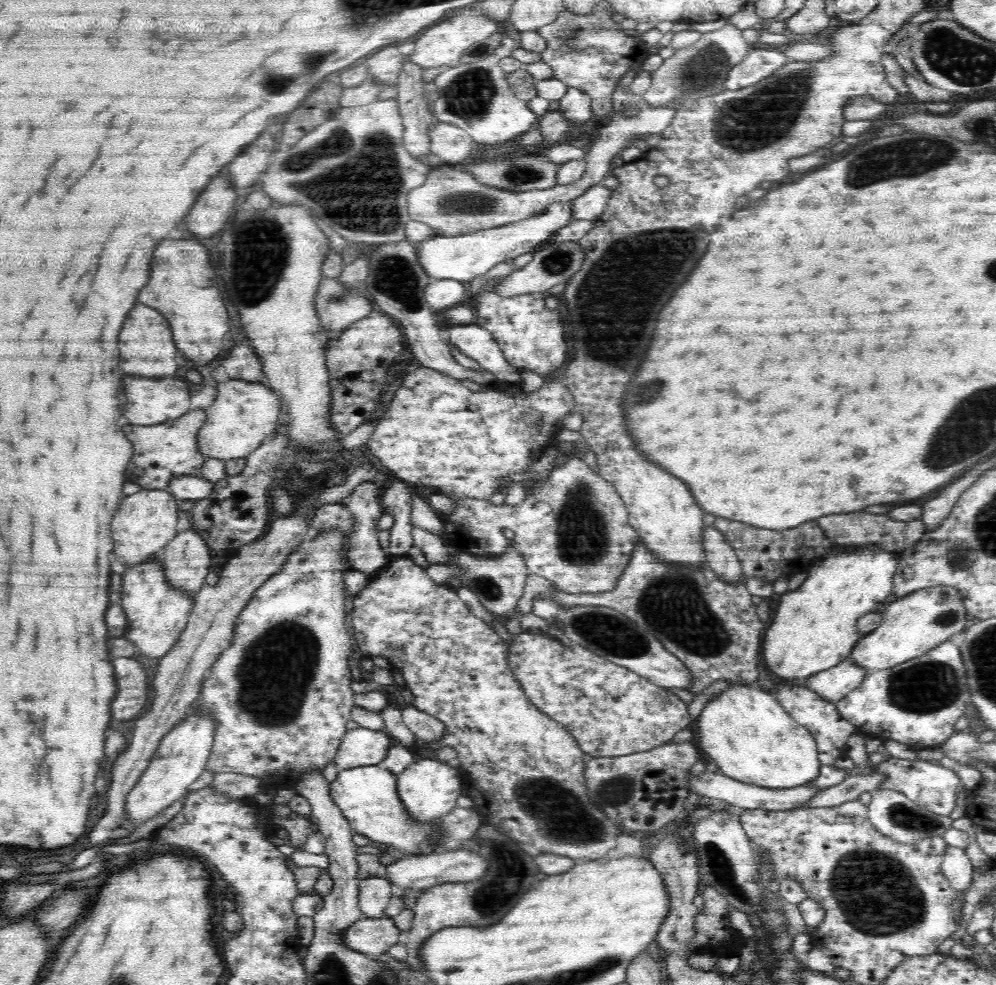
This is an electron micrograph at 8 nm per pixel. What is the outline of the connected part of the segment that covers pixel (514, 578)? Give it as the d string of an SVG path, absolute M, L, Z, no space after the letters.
M510 547L505 553L488 558L479 558L468 553L457 551L455 561L446 562L452 569L451 579L445 584L448 588L459 589L466 584L479 598L482 606L494 618L506 617L510 619L515 614L518 600L522 596L524 582L529 575L528 567L520 552Z

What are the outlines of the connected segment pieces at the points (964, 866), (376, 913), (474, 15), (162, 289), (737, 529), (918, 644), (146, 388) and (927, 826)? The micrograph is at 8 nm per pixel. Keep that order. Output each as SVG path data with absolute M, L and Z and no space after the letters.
M947 844L941 864L944 876L950 887L958 892L959 898L970 889L973 882L973 873L977 870L972 866L965 850Z
M378 875L359 879L359 883L359 909L366 917L384 917L385 908L390 902L390 898L397 892L392 881L386 879L384 876Z
M466 6L456 16L450 16L444 22L429 25L430 28L416 40L416 48L406 50L406 55L412 63L422 67L422 70L442 65L456 66L458 62L465 59L462 56L468 55L468 50L480 41L486 40L491 34L499 32L501 25L498 21L490 20L478 6Z
M164 238L160 246L156 246L152 260L152 274L144 290L138 294L138 302L160 310L174 334L174 342L178 350L192 358L194 364L208 364L218 358L222 350L222 342L228 326L228 308L224 308L220 290L216 288L216 274L210 266L208 250L196 240L170 240Z
M715 518L713 526L724 535L725 541L732 545L746 577L766 578L772 583L780 576L790 577L798 570L804 572L812 568L810 562L816 562L816 558L822 558L832 548L830 540L824 536L816 520L806 522L804 526L798 526L794 530L782 530L782 532L762 530L742 522L730 522L724 518Z
M948 585L931 586L927 589L917 590L915 593L907 594L890 605L884 605L882 610L883 622L868 635L864 635L856 644L856 647L850 652L850 659L862 666L867 671L869 670L888 670L898 666L903 662L910 661L911 658L916 658L927 653L930 649L950 641L950 638L955 634L965 631L971 623L970 617L965 610L960 591L956 587Z
M124 376L124 390L128 396L124 418L132 425L150 426L160 424L172 418L180 418L182 414L190 412L190 388L186 382L178 378L138 378L138 376Z
M892 789L874 790L871 793L867 817L879 833L904 844L917 843L933 836L942 837L949 828L952 828L953 822L951 817L934 814L901 792Z

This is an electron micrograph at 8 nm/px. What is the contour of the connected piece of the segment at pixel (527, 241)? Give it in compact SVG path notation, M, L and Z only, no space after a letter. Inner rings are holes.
M555 202L543 213L501 227L456 236L436 234L418 244L418 261L430 277L440 280L454 279L467 284L473 278L488 273L500 262L511 261L525 252L533 253L541 243L547 244L557 230L572 221L572 203Z

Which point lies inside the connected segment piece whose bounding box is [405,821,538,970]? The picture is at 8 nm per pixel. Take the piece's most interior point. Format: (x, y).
(452, 904)

